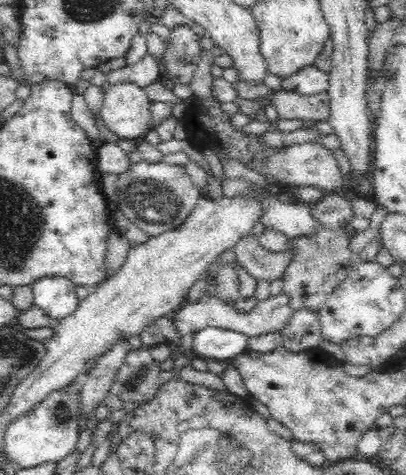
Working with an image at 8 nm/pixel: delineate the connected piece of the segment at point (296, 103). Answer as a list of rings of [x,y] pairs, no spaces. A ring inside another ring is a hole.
[[[274,91],[271,104],[279,119],[301,119],[303,121],[327,120],[330,117],[330,98],[326,91],[315,95],[302,95],[296,91]]]

